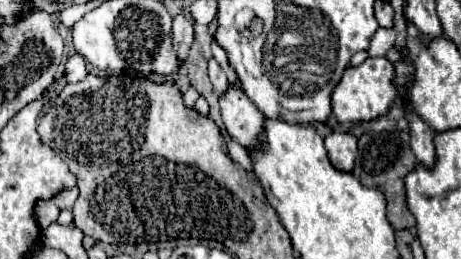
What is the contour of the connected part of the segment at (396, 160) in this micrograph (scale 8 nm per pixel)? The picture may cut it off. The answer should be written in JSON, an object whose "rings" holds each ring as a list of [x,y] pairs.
{"rings":[[[364,131],[358,139],[358,153],[362,159],[362,175],[360,181],[366,187],[376,187],[386,195],[386,217],[390,221],[390,225],[398,231],[398,229],[414,229],[416,219],[410,213],[410,209],[406,207],[406,193],[404,193],[404,177],[414,169],[416,165],[416,157],[412,153],[412,149],[400,139],[398,133],[392,131]]]}

